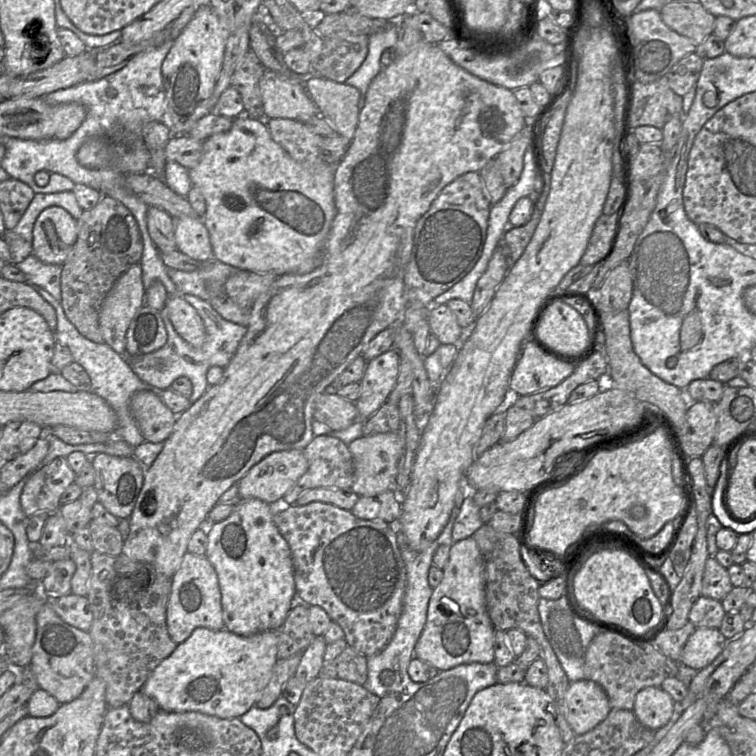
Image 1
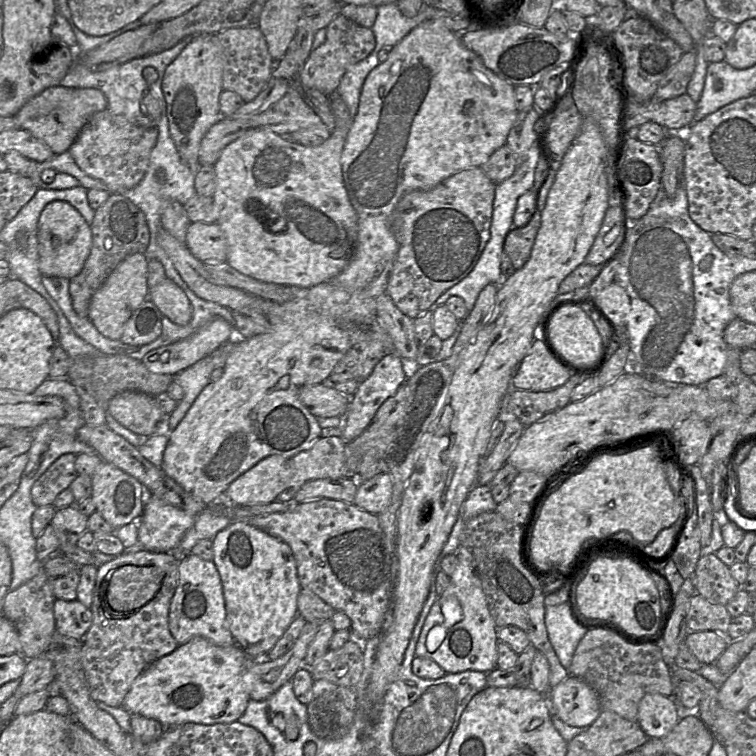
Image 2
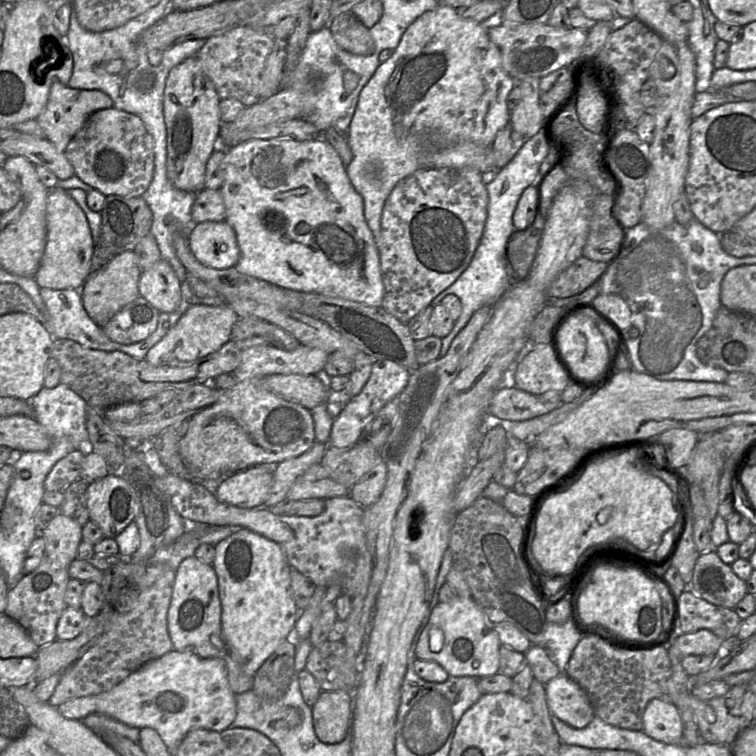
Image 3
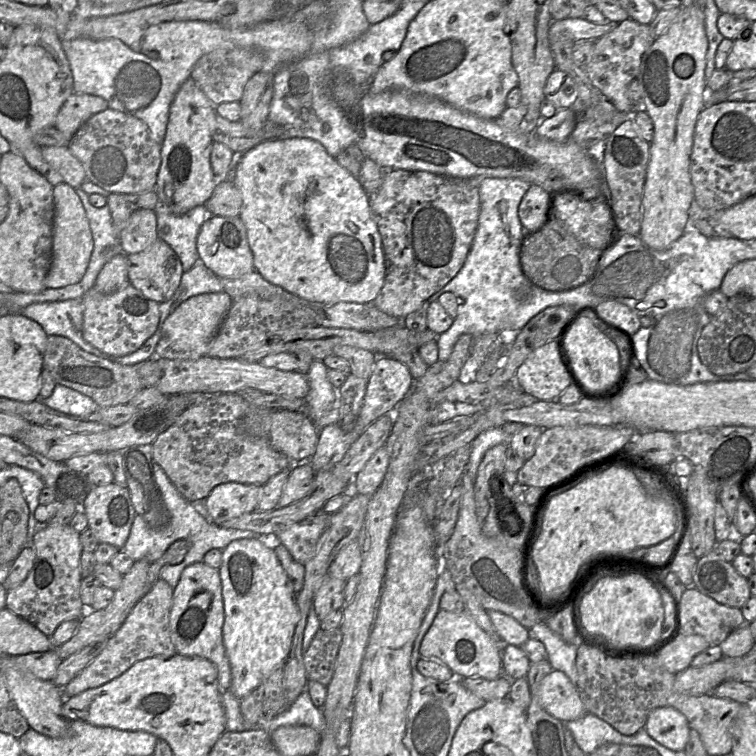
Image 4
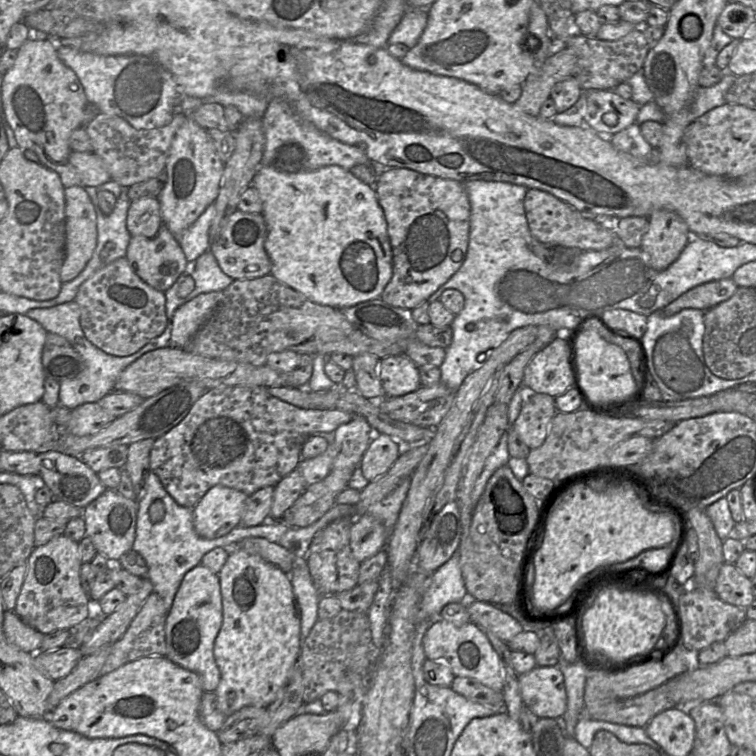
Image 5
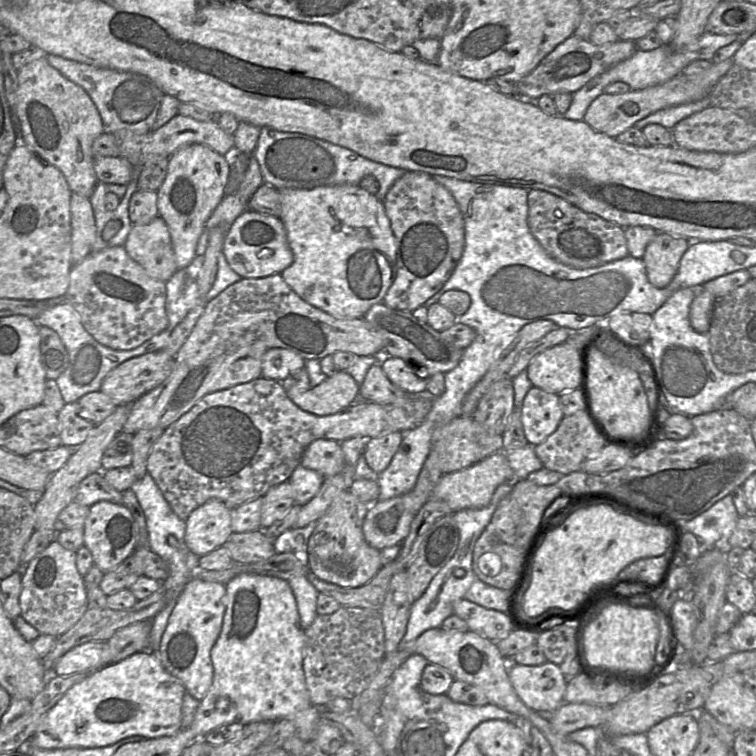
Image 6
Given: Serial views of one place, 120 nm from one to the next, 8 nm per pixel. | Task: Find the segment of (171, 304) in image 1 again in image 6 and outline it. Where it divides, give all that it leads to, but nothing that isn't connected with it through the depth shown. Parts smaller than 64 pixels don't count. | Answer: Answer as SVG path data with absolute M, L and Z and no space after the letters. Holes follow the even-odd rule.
M161 216L148 224L133 224L124 248L155 279L167 282L178 270L170 232Z

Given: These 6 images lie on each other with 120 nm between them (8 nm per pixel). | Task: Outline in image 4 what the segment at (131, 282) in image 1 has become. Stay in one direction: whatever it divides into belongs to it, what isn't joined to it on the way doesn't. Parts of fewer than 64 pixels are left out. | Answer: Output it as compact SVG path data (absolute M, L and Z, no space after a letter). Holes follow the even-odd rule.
M120 253L112 257L100 270L93 289L104 295L114 294L130 284L128 257Z

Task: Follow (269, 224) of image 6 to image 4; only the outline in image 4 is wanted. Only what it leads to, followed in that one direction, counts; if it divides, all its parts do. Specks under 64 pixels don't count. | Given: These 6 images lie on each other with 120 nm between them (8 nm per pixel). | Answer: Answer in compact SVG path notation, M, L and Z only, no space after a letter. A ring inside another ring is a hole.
M212 216L198 232L196 249L201 261L220 279L235 279L254 271L253 255L250 250L245 225L239 216Z

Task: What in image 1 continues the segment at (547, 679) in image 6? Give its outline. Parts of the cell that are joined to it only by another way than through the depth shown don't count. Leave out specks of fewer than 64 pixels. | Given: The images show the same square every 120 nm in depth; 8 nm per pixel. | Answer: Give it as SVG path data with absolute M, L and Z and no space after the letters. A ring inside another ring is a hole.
M583 679L569 684L565 693L565 719L576 736L594 729L611 710L606 692L597 683Z

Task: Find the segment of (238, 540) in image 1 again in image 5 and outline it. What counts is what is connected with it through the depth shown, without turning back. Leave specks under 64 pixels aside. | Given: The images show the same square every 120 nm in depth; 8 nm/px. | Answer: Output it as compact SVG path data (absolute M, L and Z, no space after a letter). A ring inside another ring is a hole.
M239 547L230 549L228 559L218 575L223 623L214 643L214 657L221 674L214 693L217 709L228 717L245 706L267 708L278 697L301 652L300 609L288 575L275 565Z

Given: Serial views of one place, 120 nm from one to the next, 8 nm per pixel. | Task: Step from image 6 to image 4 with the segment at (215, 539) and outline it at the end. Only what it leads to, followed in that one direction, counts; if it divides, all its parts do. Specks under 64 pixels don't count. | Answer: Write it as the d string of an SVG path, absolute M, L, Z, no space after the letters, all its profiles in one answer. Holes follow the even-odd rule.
M227 482L219 484L203 502L203 513L216 525L251 513L257 509L260 487L253 484Z

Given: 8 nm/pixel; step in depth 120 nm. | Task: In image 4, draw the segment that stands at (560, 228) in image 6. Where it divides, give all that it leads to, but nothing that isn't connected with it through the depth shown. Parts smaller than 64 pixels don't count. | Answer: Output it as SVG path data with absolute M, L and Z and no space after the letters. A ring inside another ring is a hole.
M530 185L518 206L518 216L526 233L538 231L548 219L553 197L537 185Z

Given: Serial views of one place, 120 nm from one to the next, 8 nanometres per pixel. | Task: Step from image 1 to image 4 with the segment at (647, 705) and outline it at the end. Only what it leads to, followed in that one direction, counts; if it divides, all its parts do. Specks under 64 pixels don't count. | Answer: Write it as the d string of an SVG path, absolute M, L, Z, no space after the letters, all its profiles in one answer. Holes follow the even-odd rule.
M659 707L648 716L645 730L662 746L684 751L689 739L690 725L686 717L673 707Z

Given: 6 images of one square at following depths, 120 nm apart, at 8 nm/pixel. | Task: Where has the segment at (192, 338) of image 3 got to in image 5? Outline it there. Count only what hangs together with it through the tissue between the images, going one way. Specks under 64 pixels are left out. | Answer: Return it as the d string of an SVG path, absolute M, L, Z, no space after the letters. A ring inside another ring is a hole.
M223 291L202 293L178 307L172 318L169 346L187 349L192 337L223 299Z

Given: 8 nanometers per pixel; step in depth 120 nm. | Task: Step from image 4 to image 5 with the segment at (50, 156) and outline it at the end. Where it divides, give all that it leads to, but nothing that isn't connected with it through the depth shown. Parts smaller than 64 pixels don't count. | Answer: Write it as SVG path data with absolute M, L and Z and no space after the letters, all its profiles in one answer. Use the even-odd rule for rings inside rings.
M72 151L69 161L80 176L80 186L98 187L111 180L104 162L93 152Z

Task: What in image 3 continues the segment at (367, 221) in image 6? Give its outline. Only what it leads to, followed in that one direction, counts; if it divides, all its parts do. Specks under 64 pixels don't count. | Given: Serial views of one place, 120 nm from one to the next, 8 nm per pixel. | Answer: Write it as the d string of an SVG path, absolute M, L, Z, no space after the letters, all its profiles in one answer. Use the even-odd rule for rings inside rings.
M323 138L310 141L291 139L251 139L226 149L224 179L220 188L225 205L225 220L235 231L240 250L239 260L234 266L242 274L267 281L284 289L303 293L318 293L329 297L361 302L372 307L382 305L384 285L380 269L377 245L364 217L363 199L353 187L346 167L336 150Z

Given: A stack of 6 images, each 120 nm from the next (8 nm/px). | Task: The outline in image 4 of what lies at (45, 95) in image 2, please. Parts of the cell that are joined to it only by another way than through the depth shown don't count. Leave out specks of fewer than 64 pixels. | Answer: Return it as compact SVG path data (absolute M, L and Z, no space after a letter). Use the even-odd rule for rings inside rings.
M73 93L60 108L53 127L71 140L91 116L107 108L107 101L99 96Z

